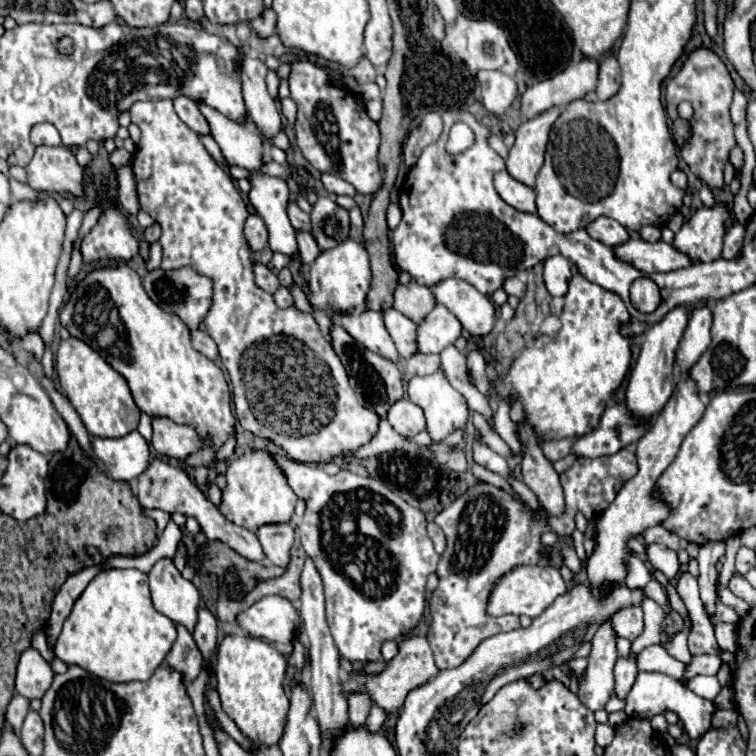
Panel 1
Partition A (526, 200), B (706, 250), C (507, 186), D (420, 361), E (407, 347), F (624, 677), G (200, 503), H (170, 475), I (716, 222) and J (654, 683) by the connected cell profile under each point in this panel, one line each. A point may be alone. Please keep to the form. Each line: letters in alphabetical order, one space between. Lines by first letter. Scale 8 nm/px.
A C
B I
D
E
F
G H
J

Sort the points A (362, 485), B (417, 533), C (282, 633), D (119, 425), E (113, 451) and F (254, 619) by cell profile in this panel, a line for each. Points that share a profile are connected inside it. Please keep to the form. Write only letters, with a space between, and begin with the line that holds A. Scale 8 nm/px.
A B
C F
D
E

